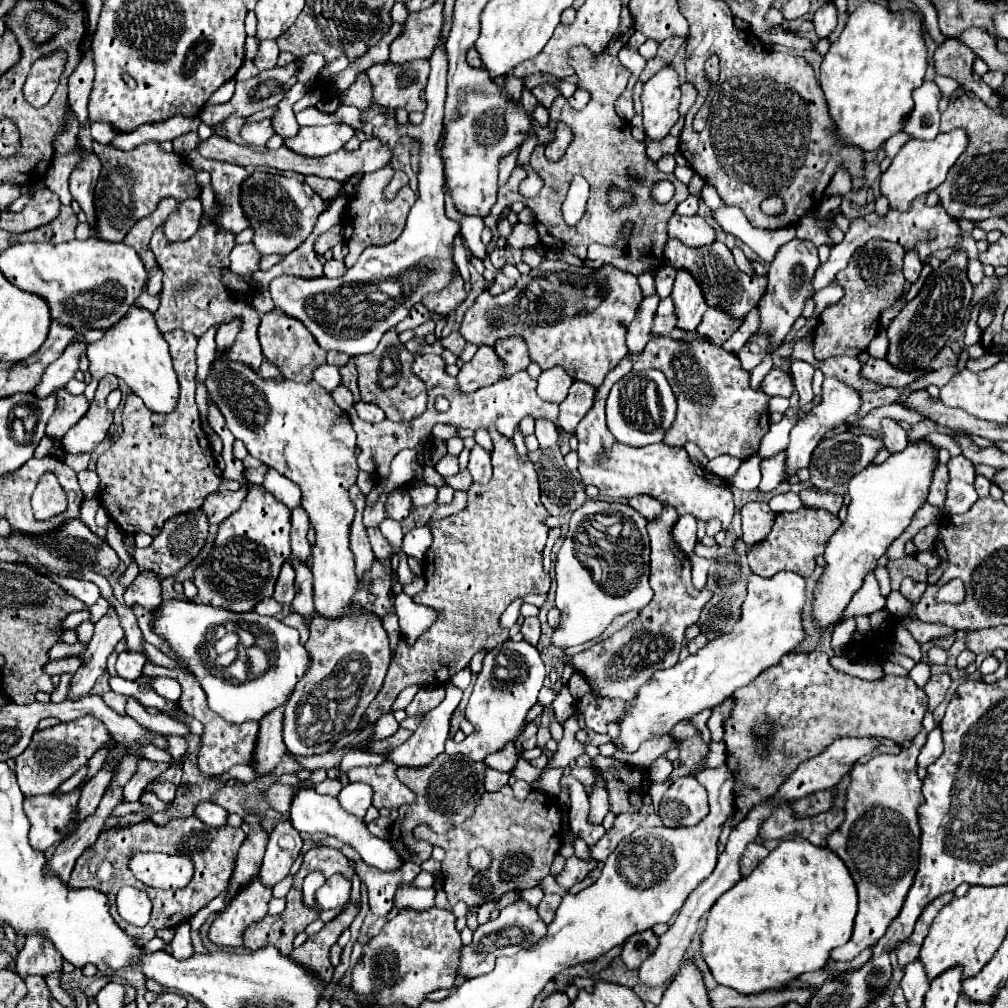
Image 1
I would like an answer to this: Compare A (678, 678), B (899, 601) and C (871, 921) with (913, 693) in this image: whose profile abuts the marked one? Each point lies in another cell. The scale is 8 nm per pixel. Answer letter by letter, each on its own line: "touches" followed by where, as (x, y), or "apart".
A: touches (761, 673)
B: apart
C: touches (916, 734)

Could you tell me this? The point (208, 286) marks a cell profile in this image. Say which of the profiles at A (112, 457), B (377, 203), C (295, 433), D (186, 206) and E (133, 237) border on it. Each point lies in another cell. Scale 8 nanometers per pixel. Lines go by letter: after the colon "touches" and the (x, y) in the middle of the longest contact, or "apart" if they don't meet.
A: touches (183, 330)
B: apart
C: touches (241, 361)
D: touches (178, 240)
E: touches (151, 249)

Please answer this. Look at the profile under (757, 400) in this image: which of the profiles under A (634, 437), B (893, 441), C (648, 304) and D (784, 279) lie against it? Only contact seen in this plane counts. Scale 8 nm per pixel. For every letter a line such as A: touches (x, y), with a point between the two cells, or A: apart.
A: touches (673, 392)
B: apart
C: touches (645, 347)
D: touches (741, 364)

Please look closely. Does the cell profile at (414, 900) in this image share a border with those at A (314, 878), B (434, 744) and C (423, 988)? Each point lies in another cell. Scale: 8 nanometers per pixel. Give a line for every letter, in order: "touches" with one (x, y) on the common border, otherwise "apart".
A: apart
B: apart
C: touches (417, 910)

